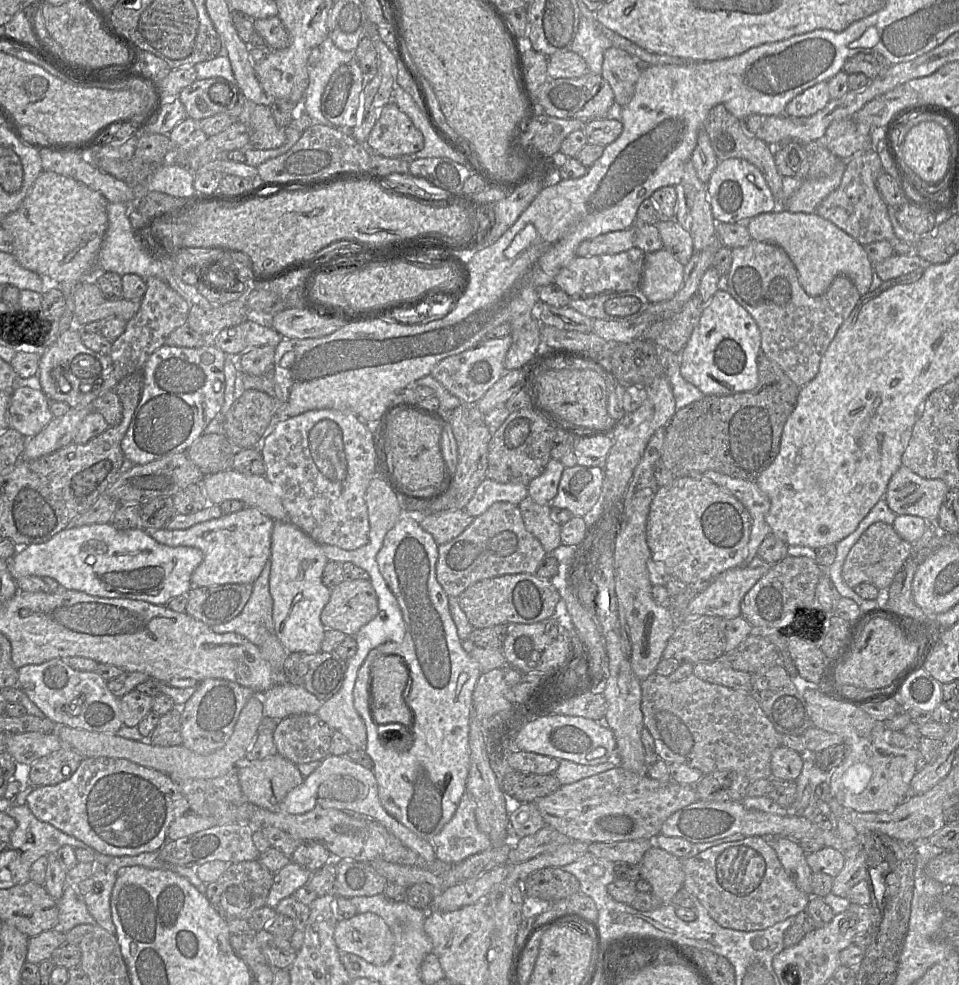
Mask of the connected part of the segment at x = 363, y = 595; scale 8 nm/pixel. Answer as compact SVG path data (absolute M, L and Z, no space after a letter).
M346 579L331 589L330 599L323 608L320 618L326 629L338 630L348 637L354 637L378 613L378 598L370 581Z

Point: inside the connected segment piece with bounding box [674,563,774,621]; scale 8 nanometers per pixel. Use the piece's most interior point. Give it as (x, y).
(721, 597)

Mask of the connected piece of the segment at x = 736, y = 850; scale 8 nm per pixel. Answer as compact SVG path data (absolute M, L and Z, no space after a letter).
M748 836L681 860L685 873L684 887L698 898L709 915L724 928L764 930L805 911L810 898L786 873L769 838Z

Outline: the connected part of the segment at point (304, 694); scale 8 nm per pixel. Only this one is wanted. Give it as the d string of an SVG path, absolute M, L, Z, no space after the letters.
M289 682L278 683L259 696L263 704L263 715L273 719L316 714L323 703L305 688Z

